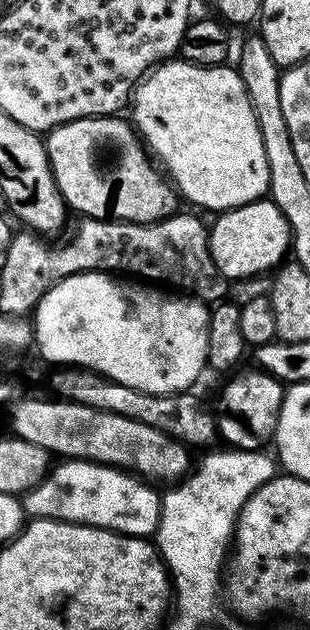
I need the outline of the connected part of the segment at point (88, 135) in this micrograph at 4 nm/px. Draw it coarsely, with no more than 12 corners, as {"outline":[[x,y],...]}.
{"outline":[[96,115],[44,142],[71,212],[144,224],[179,192],[129,120]]}

